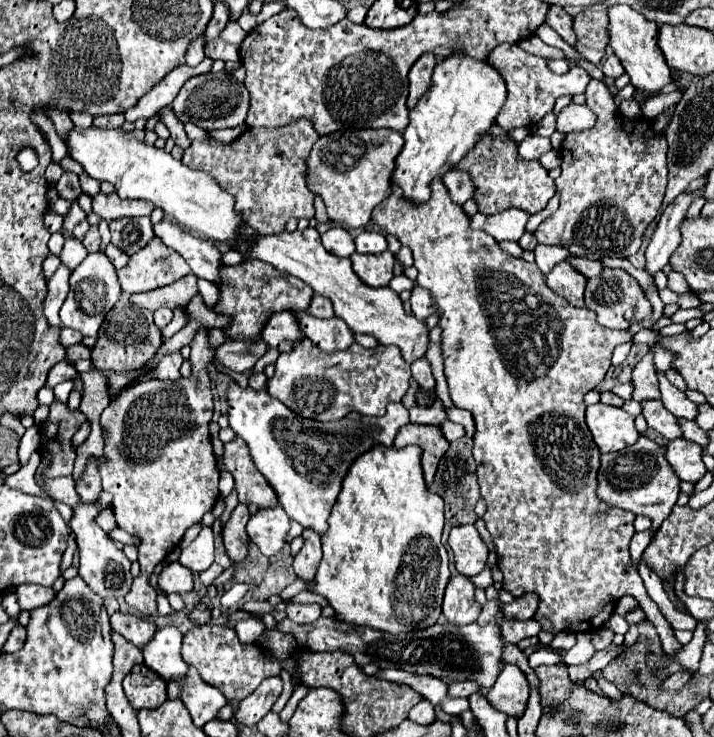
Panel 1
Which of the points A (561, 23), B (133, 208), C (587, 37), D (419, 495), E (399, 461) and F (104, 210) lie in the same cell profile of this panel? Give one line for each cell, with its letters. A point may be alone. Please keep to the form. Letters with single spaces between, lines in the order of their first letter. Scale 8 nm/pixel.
A
B F
C
D E

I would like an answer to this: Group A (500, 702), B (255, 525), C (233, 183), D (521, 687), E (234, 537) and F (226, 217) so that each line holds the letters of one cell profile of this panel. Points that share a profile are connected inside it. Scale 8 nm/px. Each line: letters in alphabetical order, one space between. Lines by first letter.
A D
B
C
E
F

